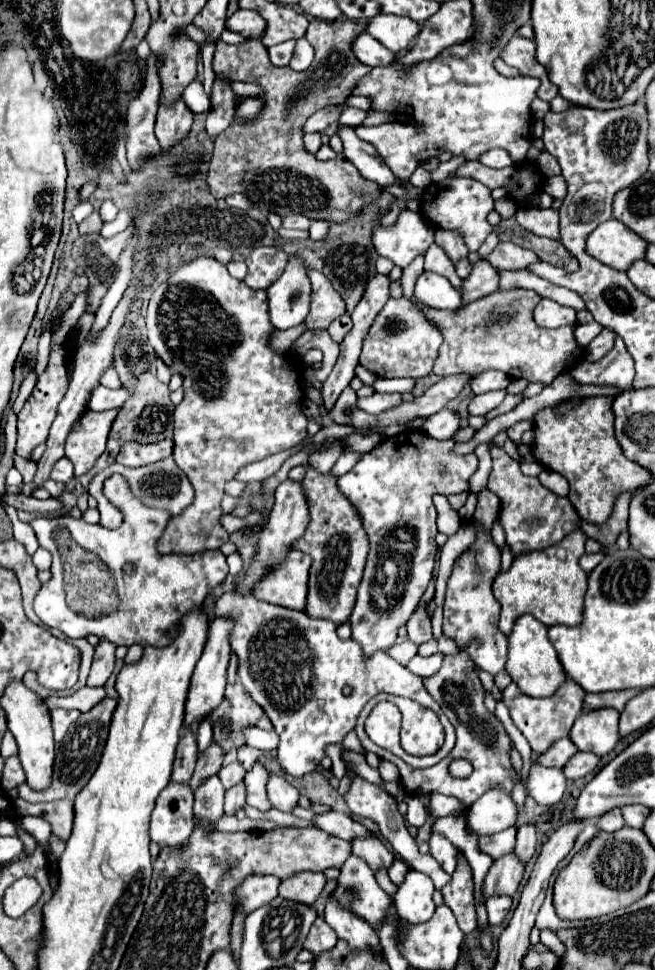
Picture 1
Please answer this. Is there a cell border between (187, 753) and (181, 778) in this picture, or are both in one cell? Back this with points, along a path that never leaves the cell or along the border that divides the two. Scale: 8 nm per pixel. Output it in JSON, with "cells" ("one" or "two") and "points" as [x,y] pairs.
{"cells":"one","points":[[184,771]]}

